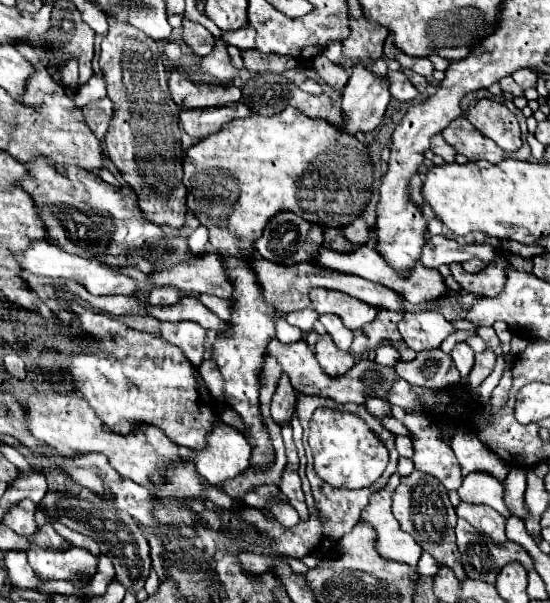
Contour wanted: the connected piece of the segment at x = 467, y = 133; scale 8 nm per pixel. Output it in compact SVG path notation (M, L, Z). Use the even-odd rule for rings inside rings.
M461 118L453 120L453 124L445 128L443 138L455 148L457 154L467 156L469 160L487 160L491 164L499 164L507 158L529 160L531 156L531 148L527 144L527 128L523 128L523 146L517 152L505 152L493 140L481 136L477 128L473 128L467 120Z

